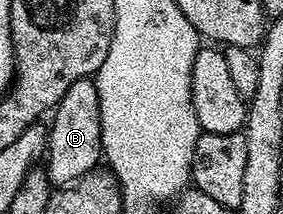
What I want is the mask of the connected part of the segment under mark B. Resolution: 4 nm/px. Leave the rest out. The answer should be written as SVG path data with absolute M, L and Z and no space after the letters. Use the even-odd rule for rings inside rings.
M93 78L72 81L68 93L60 97L52 112L54 120L48 123L48 138L44 152L46 178L55 188L61 189L95 170L103 158L102 122L98 84Z

